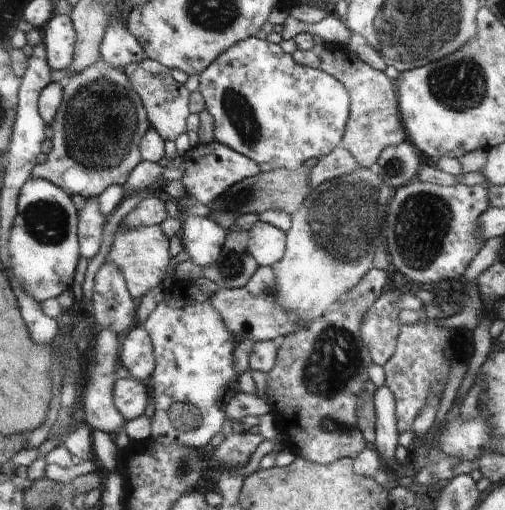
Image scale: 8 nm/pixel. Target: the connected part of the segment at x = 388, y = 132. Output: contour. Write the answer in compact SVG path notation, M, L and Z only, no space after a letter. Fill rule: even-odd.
M314 43L312 48L319 59L321 59L321 65L319 69L327 72L329 75L335 76L343 85L351 92L351 117L347 122L346 135L343 135L341 145L353 155L357 160L360 167L367 167L367 169L375 168L375 164L382 155L382 151L387 146L399 146L399 143L405 139L405 127L401 127L399 123L399 107L397 107L397 97L395 97L395 89L393 89L393 83L387 79L387 75L383 71L377 71L369 65L365 65L363 61L359 61L355 57L355 53L349 55L349 51L343 51L343 49L335 49L335 45L329 45L329 43Z

